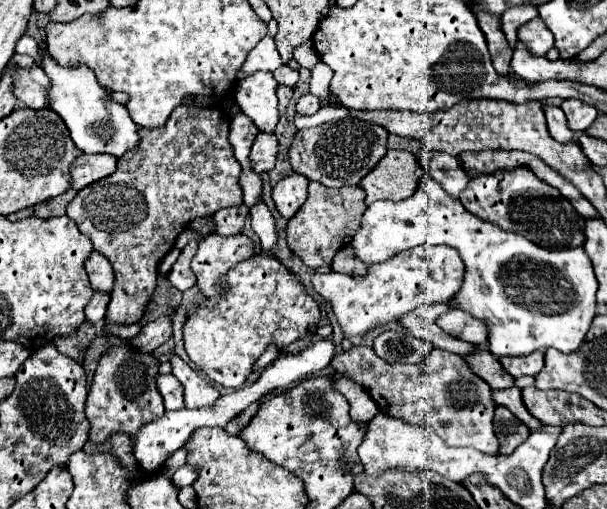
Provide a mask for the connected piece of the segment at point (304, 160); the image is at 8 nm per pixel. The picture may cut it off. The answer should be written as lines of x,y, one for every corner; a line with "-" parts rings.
343,119
337,123
323,123
311,129
301,129
295,135
295,141
289,149
289,161
295,173
305,175
309,181
319,181
327,187
345,187
359,185
359,181
379,163
379,159
387,153
387,131
377,123
367,123
363,119

